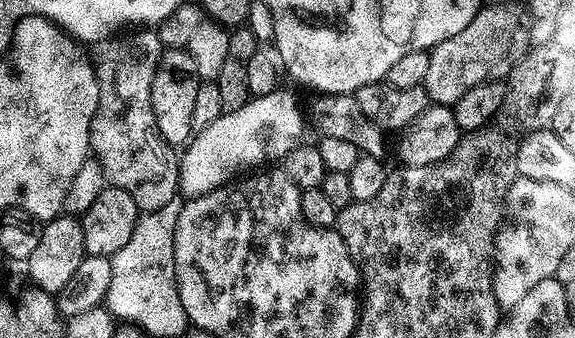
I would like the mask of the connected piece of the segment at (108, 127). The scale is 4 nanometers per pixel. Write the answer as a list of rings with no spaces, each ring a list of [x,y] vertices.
[[[114,36],[114,46],[106,46],[103,42],[95,42],[98,50],[90,46],[94,54],[87,49],[84,61],[87,70],[94,66],[90,80],[94,84],[94,93],[102,90],[102,110],[94,108],[94,119],[90,129],[90,148],[92,161],[100,168],[100,176],[104,176],[107,187],[118,189],[120,192],[130,190],[128,195],[139,206],[142,214],[155,214],[165,212],[172,200],[180,197],[178,192],[178,164],[179,147],[164,136],[164,127],[160,125],[160,116],[156,116],[156,108],[152,108],[154,97],[152,88],[156,80],[156,68],[160,68],[160,58],[164,45],[159,38],[137,36]]]

